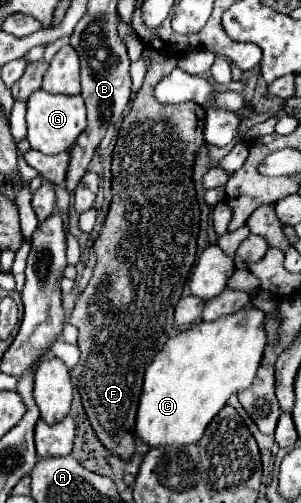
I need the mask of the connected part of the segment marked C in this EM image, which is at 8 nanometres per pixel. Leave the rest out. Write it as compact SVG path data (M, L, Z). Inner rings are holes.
M242 309L232 317L220 317L212 323L196 323L190 329L170 337L164 349L154 357L152 365L146 369L136 413L136 437L140 437L150 449L168 445L192 445L200 441L208 423L226 405L228 397L252 385L266 345L266 333L262 327L264 317L266 315L260 309Z

